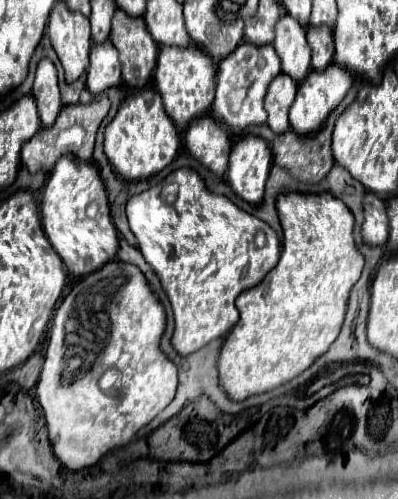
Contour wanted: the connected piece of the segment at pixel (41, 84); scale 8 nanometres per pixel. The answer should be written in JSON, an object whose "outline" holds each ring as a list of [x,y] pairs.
{"outline":[[[44,58],[38,64],[34,86],[32,86],[32,96],[38,104],[38,114],[40,122],[44,128],[50,128],[50,124],[56,122],[56,116],[62,108],[60,100],[60,90],[58,90],[58,76],[52,60]]]}

